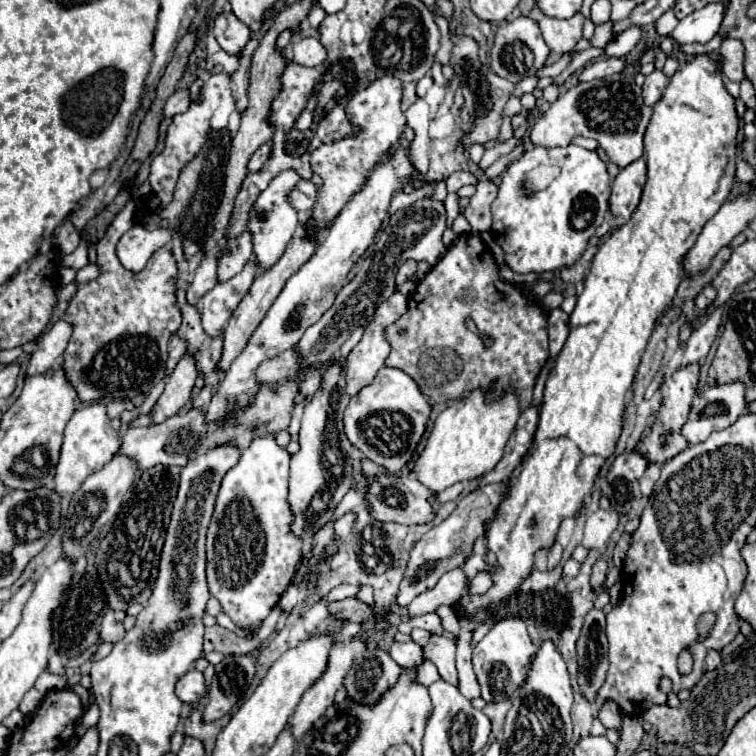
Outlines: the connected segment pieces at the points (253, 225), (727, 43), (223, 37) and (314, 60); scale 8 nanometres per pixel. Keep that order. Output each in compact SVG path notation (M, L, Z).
M284 170L280 172L270 184L268 188L258 196L258 202L252 208L252 216L248 222L248 228L254 236L254 254L256 254L256 262L260 266L260 270L270 268L286 250L290 238L294 236L296 228L298 228L298 212L294 210L294 206L288 200L288 194L296 188L296 184L300 182L300 174L296 170Z
M736 38L724 40L724 44L718 50L720 66L726 78L734 82L742 82L746 78L744 74L744 44Z
M222 12L214 22L214 36L224 52L240 56L244 46L250 42L252 32L232 12Z
M302 38L292 44L292 56L300 66L320 66L326 58L326 50L316 38Z

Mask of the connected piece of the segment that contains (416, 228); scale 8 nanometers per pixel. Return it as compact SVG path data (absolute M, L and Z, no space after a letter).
M424 198L410 208L394 212L390 216L388 224L378 234L378 240L376 240L372 252L364 258L354 280L350 280L340 290L340 294L336 296L336 302L322 316L322 320L312 324L304 332L302 340L298 342L302 362L304 364L324 364L328 358L332 358L332 354L336 354L340 350L340 346L350 338L352 330L360 328L366 322L366 314L374 312L382 302L386 302L394 294L394 290L396 290L394 274L402 262L406 262L408 258L422 258L430 266L434 266L446 254L446 246L442 244L444 230L446 230L444 204L434 202L432 198Z

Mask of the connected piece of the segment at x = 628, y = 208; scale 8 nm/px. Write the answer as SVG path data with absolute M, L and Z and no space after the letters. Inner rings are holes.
M644 156L620 170L620 174L612 184L612 196L610 196L610 212L614 216L622 216L626 220L632 216L632 212L640 204L646 176L648 166Z

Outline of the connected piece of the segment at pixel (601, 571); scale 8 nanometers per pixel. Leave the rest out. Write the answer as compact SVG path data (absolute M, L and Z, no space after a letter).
M598 558L596 564L594 564L594 568L592 568L592 578L590 578L590 584L592 584L592 588L594 588L596 594L598 594L598 592L602 590L602 586L604 586L606 570L608 570L606 560L604 560L604 558Z

